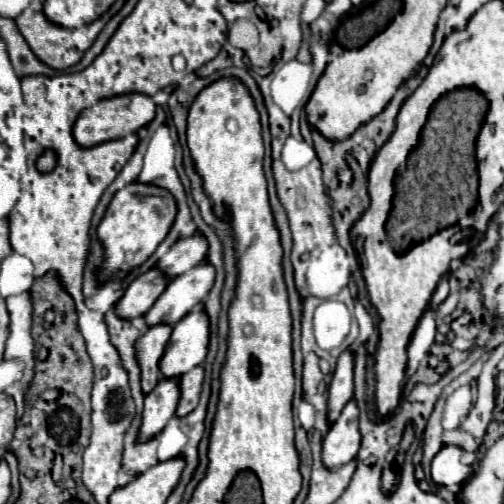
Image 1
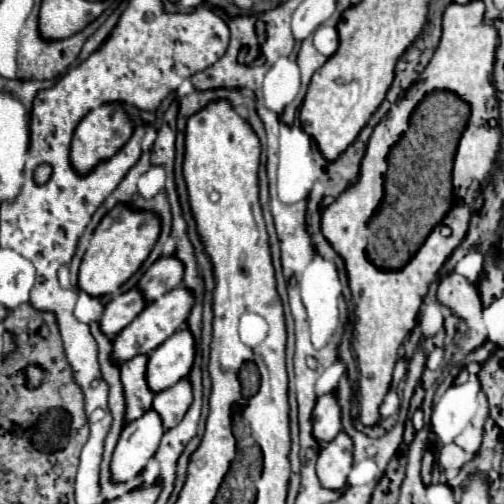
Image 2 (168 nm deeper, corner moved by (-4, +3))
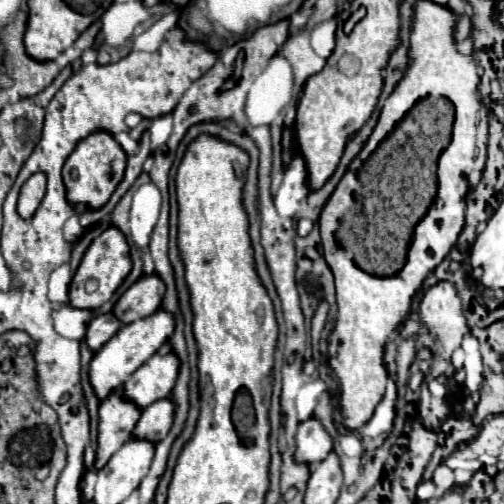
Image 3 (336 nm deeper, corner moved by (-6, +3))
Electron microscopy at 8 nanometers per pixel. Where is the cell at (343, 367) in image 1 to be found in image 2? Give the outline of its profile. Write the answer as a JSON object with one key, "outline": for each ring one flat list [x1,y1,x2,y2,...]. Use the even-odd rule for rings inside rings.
{"outline":[[330,391,318,397,318,403,312,413,314,419,314,437,318,443,328,443,342,429,342,409,336,397,336,391]]}

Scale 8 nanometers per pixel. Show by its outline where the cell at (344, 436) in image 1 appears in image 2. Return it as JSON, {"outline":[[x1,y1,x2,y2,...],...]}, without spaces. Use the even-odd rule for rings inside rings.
{"outline":[[340,431,330,443,320,449,316,473,324,487,340,489,346,483,348,473,352,469,352,449,354,443,344,431]]}

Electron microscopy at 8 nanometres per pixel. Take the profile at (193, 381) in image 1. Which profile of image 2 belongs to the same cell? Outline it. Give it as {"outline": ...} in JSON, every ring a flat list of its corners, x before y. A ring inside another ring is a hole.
{"outline":[[188,377,180,379,176,385,164,389,164,391,156,393,154,403,152,403,152,407,160,413,166,429,176,427,182,421,182,417,190,405,192,405,192,383]]}

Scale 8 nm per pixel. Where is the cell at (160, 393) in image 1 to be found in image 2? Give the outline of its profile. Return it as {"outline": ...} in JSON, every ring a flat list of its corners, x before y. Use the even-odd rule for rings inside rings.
{"outline":[[148,409,140,419,128,423,120,435,112,457,114,481,130,481,138,475,148,459,156,453,164,435,162,419,154,409]]}

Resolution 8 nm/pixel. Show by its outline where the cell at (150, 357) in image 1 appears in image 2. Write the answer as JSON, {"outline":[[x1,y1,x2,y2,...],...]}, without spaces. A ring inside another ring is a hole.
{"outline":[[144,353,124,361,120,367,126,393,126,423,142,417,152,407,154,391,148,387,146,367,148,367,148,355]]}

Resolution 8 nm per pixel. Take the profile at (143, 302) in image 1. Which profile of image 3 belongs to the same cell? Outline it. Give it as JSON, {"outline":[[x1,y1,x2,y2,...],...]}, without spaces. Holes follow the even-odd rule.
{"outline":[[102,313,98,317,94,317,88,323,88,331,86,331,86,345,90,347,90,351,98,351,122,325,118,325,118,321,114,321,112,313]]}

